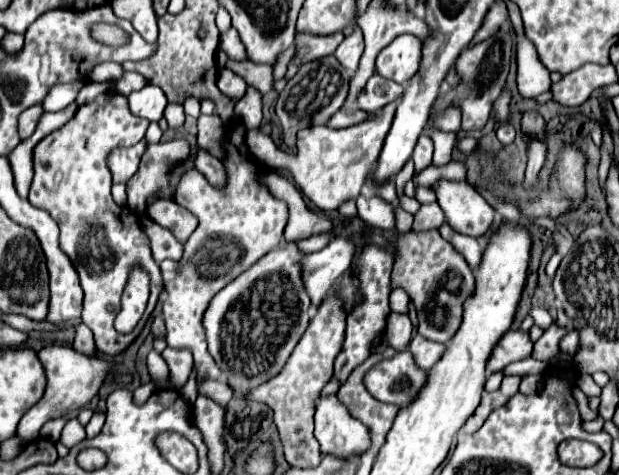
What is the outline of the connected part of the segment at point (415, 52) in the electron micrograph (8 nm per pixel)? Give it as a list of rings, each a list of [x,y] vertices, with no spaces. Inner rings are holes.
[[[398,35],[376,57],[376,71],[396,83],[410,81],[420,69],[422,41],[414,35]]]

